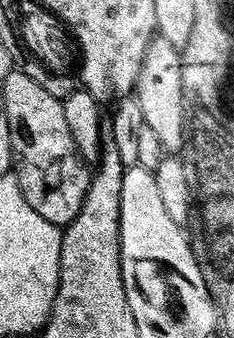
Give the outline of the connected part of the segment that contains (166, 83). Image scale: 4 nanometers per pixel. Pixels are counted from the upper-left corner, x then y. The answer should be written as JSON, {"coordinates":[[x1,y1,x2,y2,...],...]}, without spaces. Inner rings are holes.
{"coordinates":[[159,36,149,41,134,90,136,102,142,107,146,128,158,135,161,146,172,155,179,154,179,149,186,145,186,98,180,54,181,50,170,47,170,43]]}

